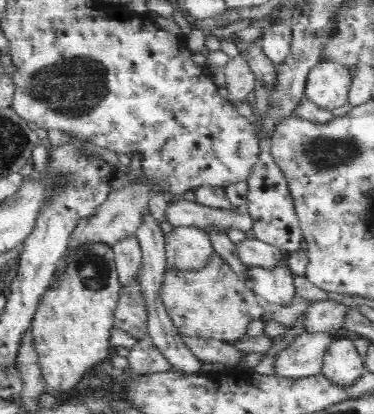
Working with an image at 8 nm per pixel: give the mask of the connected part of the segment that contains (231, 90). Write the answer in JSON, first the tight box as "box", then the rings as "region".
{"box":[222,52,255,107],"region":[[[240,52],[239,55],[230,58],[222,69],[226,76],[226,89],[228,93],[225,99],[236,107],[245,101],[249,92],[255,86],[255,73],[249,66],[247,52]]]}

